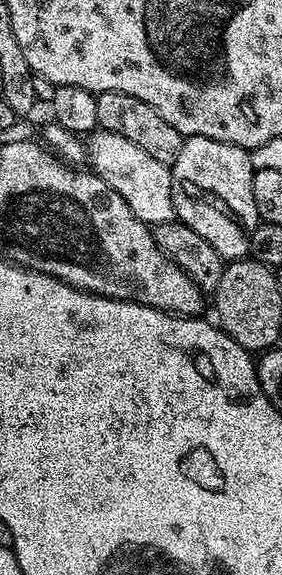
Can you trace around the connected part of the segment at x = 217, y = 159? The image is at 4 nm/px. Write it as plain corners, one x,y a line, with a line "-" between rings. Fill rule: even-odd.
185,137
182,151
178,151
178,159
170,168
172,171
172,207
175,220
190,227
190,231
202,235
202,239
206,239
206,243
210,243
210,247
214,247
214,251
224,258
225,262
241,260
242,251
248,251
248,249
244,245
240,231
226,217
222,217
218,211
214,211
202,203
184,199
184,197
192,197
202,187
206,187
206,183
212,183
212,179
214,179
214,183
224,183
224,179
226,179
226,183
234,181
234,183
238,183
238,189
251,187
254,170
249,150
209,137

